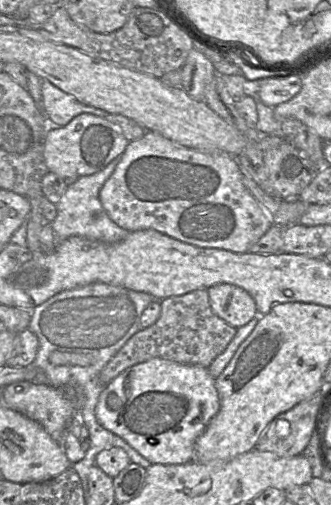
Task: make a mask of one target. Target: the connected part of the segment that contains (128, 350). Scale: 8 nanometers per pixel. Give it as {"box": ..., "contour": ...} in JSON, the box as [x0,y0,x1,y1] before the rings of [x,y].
{"box":[99,289,237,385],"contour":[[[207,289],[168,297],[161,300],[160,305],[158,320],[135,333],[101,370],[99,379],[103,385],[108,385],[112,379],[131,366],[153,358],[208,368],[236,334],[237,329],[218,317],[211,309]]]}

